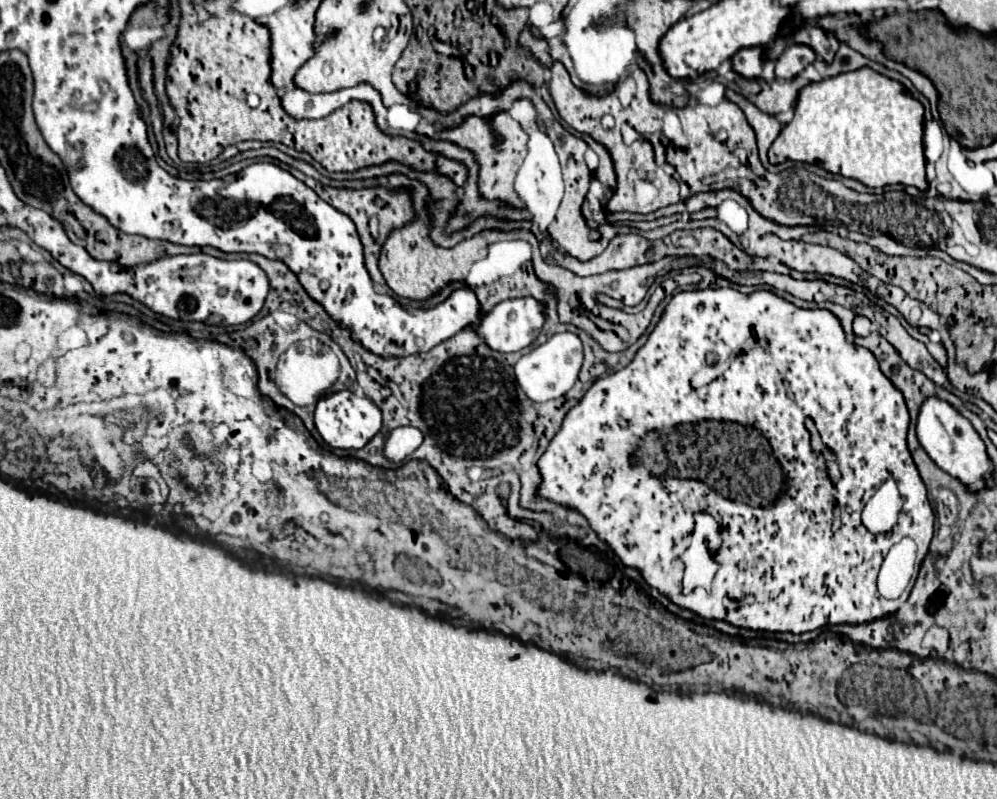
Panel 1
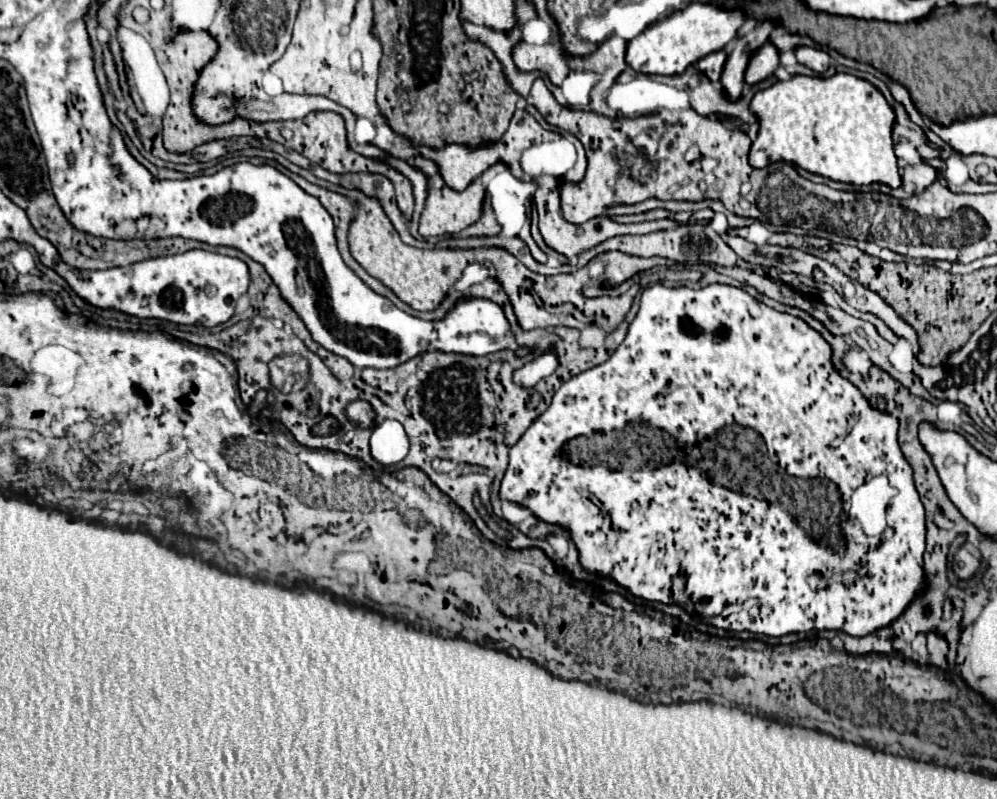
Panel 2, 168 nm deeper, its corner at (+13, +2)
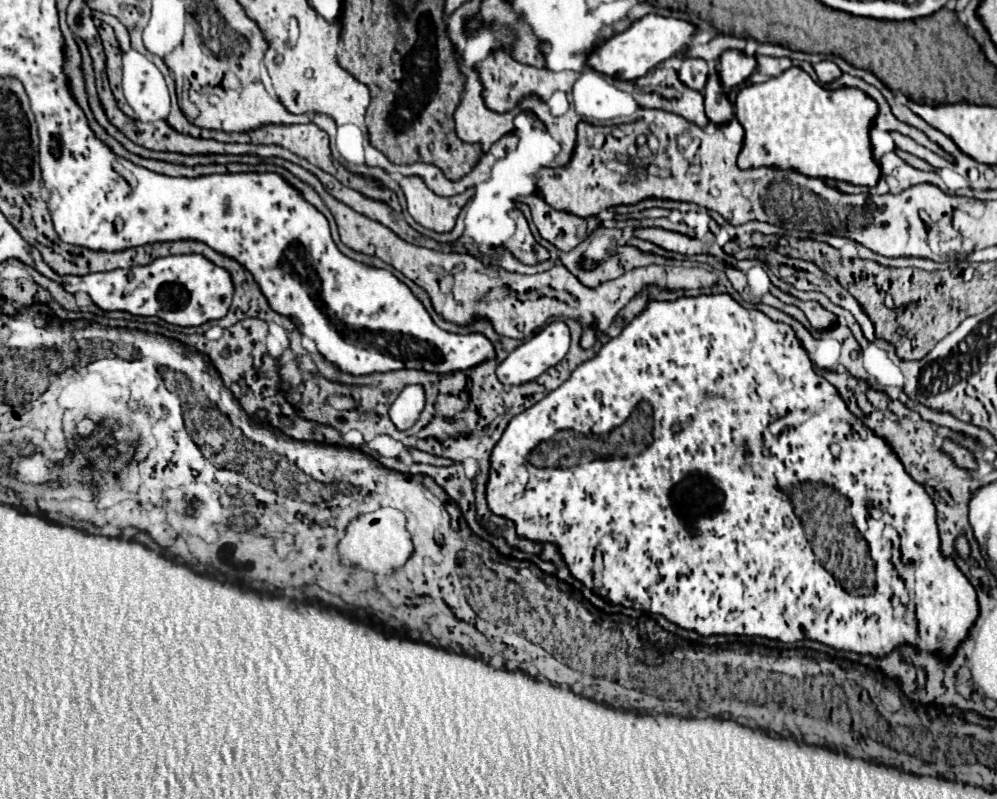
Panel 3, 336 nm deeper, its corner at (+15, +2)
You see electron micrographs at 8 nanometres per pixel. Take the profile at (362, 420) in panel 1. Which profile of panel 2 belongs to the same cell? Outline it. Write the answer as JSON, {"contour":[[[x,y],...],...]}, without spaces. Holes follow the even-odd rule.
{"contour":[[[326,414],[326,416],[322,416],[322,418],[320,418],[320,422],[316,422],[316,424],[314,424],[312,434],[314,434],[314,436],[318,436],[318,438],[324,438],[324,436],[338,434],[338,432],[340,432],[340,428],[342,428],[342,426],[340,426],[338,418],[336,418],[336,416]]]}

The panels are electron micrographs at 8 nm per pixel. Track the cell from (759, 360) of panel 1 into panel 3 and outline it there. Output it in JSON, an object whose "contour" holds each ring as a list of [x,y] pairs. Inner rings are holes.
{"contour":[[[702,294],[702,296],[696,296],[696,298],[678,298],[676,302],[650,302],[648,308],[640,316],[636,316],[622,330],[622,334],[618,338],[612,338],[606,346],[602,346],[602,350],[594,358],[590,358],[584,364],[580,364],[572,372],[572,376],[560,388],[552,390],[540,402],[536,402],[534,406],[530,406],[522,414],[514,416],[510,420],[510,424],[506,426],[502,438],[498,440],[498,444],[494,446],[492,456],[490,456],[490,472],[488,472],[488,484],[486,484],[486,502],[488,502],[488,508],[496,516],[502,516],[502,518],[508,518],[508,520],[514,522],[516,534],[520,538],[526,538],[526,540],[532,540],[532,542],[538,542],[538,544],[544,544],[544,542],[556,544],[562,560],[566,562],[566,566],[570,570],[570,574],[576,580],[580,580],[586,588],[594,590],[594,594],[602,596],[604,600],[612,602],[612,604],[622,604],[626,608],[630,606],[630,608],[636,608],[636,610],[642,610],[642,612],[650,612],[650,614],[662,614],[664,618],[668,618],[676,626],[686,628],[686,630],[694,630],[700,636],[712,636],[712,634],[766,636],[770,640],[780,640],[780,642],[798,642],[798,640],[806,638],[806,640],[822,642],[822,644],[826,644],[830,648],[836,648],[836,650],[846,650],[846,652],[856,652],[856,654],[870,654],[874,658],[886,656],[888,652],[892,652],[898,646],[912,644],[912,648],[916,648],[918,652],[938,654],[942,660],[946,660],[942,654],[954,654],[956,652],[956,648],[960,646],[960,642],[964,642],[968,638],[970,628],[974,626],[974,622],[976,622],[976,618],[980,614],[978,596],[976,596],[974,586],[960,572],[960,568],[956,566],[954,558],[944,556],[942,550],[940,550],[940,538],[938,538],[938,526],[936,526],[936,508],[934,508],[932,498],[926,494],[926,490],[920,484],[916,484],[906,474],[902,462],[890,450],[890,446],[882,438],[878,438],[874,432],[870,432],[866,426],[862,426],[862,422],[850,414],[850,410],[846,408],[846,404],[840,398],[840,394],[836,392],[836,388],[814,372],[812,362],[810,362],[806,350],[800,346],[798,338],[794,336],[794,332],[792,332],[792,328],[788,324],[774,322],[768,316],[764,316],[760,310],[742,308],[728,294],[710,294],[710,296]],[[642,400],[654,400],[654,430],[652,430],[654,440],[652,440],[652,444],[644,452],[636,454],[634,458],[592,460],[594,456],[590,454],[590,446],[592,446],[592,440],[596,438],[592,434],[608,434],[614,428],[622,426],[628,420],[628,416],[632,414],[634,406],[638,402],[642,402]],[[790,410],[802,410],[802,412],[808,412],[810,416],[808,416],[806,422],[802,422],[794,430],[794,434],[776,440],[768,432],[768,426],[770,426],[770,422],[782,418],[782,414],[786,414]],[[748,414],[750,414],[750,418],[746,418]],[[568,428],[586,430],[586,434],[584,432],[560,432],[560,436],[556,436],[556,440],[546,440],[546,438],[554,436],[558,430],[568,430]],[[542,440],[544,440],[544,444],[540,444]],[[538,444],[540,444],[540,448],[536,448]],[[534,448],[536,448],[536,452],[532,452]],[[530,452],[532,452],[532,456],[528,456]],[[526,456],[528,456],[528,460],[532,460],[532,464],[536,464],[536,466],[548,466],[548,468],[536,468],[536,466],[532,466],[530,462],[526,462]],[[584,460],[592,460],[592,462],[580,464]],[[558,464],[560,466],[562,464],[564,466],[566,464],[578,464],[578,466],[574,466],[574,468],[552,468],[552,466],[558,466]],[[692,474],[700,474],[700,476],[692,476]],[[702,474],[708,474],[706,480],[704,480]],[[680,480],[684,480],[684,482],[680,482]],[[802,480],[824,482],[824,484],[832,486],[834,490],[838,490],[840,494],[846,496],[850,502],[850,512],[856,528],[860,530],[860,534],[866,536],[868,542],[876,542],[876,546],[870,546],[870,554],[872,554],[874,562],[878,562],[876,564],[878,582],[876,582],[876,588],[874,588],[872,594],[868,594],[868,596],[852,596],[852,594],[848,594],[832,578],[832,574],[828,574],[822,568],[822,564],[816,560],[816,556],[812,552],[812,546],[806,540],[802,522],[800,522],[800,518],[794,513],[791,499],[786,495],[796,484],[800,484]],[[712,484],[714,484],[714,488],[710,488]],[[718,488],[724,490],[724,496],[720,496]],[[782,490],[786,490],[786,492],[782,492]],[[720,500],[724,500],[722,506],[720,506]],[[864,502],[874,502],[876,506],[882,508],[882,518],[878,522],[870,518]],[[672,504],[674,504],[676,510],[672,508]],[[712,510],[716,510],[716,512],[712,512]],[[704,512],[710,512],[710,514],[704,516]],[[696,516],[702,516],[702,518],[696,518]],[[682,520],[686,524],[688,524],[688,520],[696,520],[696,522],[692,526],[686,526]],[[862,520],[872,522],[876,526],[872,530],[872,534],[866,534],[862,530]],[[884,526],[892,526],[898,532],[898,536],[900,536],[900,540],[904,544],[902,558],[908,560],[908,562],[916,562],[912,588],[906,586],[906,582],[898,576],[896,568],[890,562],[892,542],[888,542],[888,538],[882,536]],[[916,542],[920,542],[920,544],[916,544]],[[680,544],[686,544],[686,546],[680,548]],[[920,558],[922,558],[922,564],[918,564]],[[596,560],[600,562],[600,566],[596,566]],[[776,594],[778,594],[778,598],[774,598]]]}

